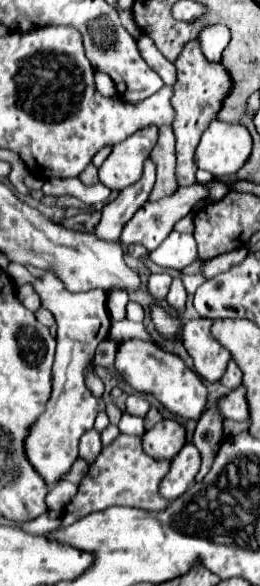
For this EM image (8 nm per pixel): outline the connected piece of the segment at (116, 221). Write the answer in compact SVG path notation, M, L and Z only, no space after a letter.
M147 160L141 180L121 190L119 196L103 208L103 216L95 228L97 236L101 236L103 240L119 240L121 228L137 212L137 208L141 208L147 202L153 184L155 184L155 164Z

